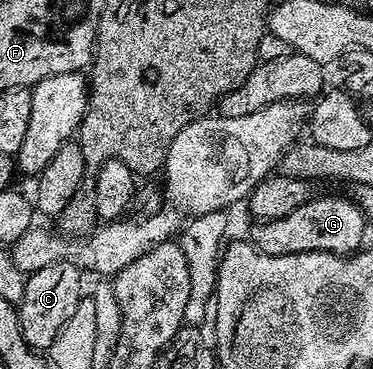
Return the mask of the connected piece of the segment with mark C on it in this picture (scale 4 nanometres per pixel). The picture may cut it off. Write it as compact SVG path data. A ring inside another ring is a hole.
M72 263L45 265L45 269L37 269L26 276L24 295L18 301L17 310L23 340L28 347L43 353L57 341L57 333L65 329L65 321L73 317L73 309L77 309L80 299L84 298L82 277L80 268Z

